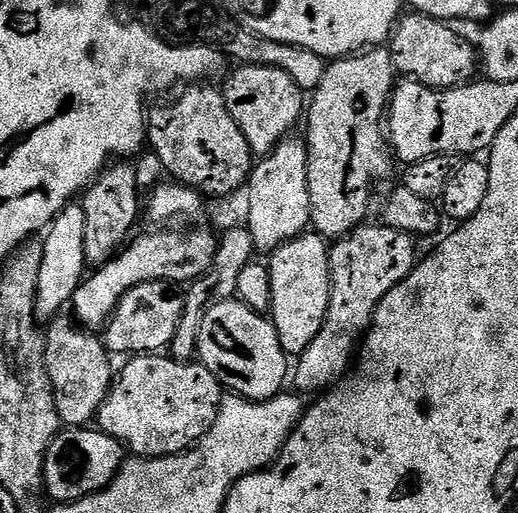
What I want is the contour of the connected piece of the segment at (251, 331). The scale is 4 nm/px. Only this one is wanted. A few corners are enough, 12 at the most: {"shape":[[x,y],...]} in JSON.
{"shape":[[236,300],[203,316],[196,357],[253,402],[291,374],[272,321]]}

